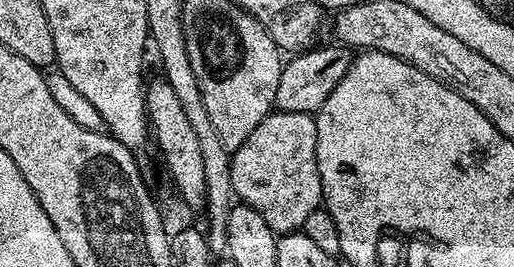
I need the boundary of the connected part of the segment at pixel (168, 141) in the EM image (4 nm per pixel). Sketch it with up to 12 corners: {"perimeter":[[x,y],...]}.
{"perimeter":[[173,87],[145,89],[153,141],[179,197],[207,204],[197,134]]}

